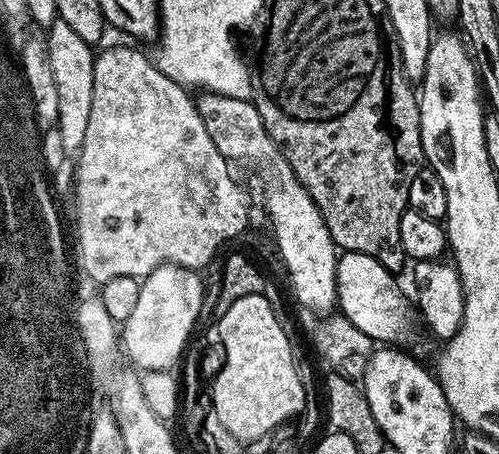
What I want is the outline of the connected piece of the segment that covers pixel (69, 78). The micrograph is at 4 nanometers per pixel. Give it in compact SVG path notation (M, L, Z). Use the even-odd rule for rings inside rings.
M55 19L45 30L48 60L52 63L52 76L56 82L56 95L60 102L58 124L63 151L66 155L76 155L82 150L84 134L88 131L88 115L92 115L92 79L94 78L95 50L68 23Z

